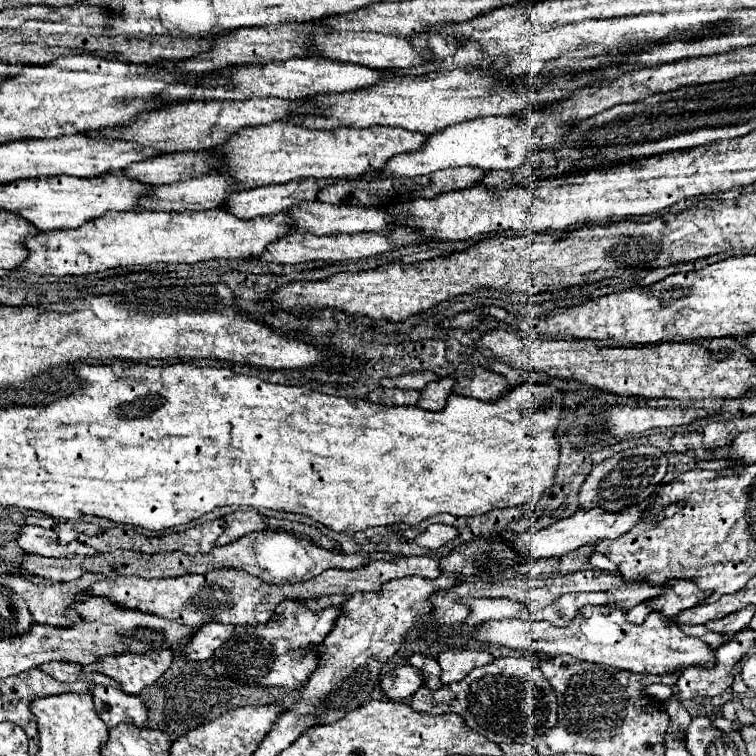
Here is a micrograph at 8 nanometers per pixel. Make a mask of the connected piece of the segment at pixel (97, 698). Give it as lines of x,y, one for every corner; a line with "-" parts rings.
94,686
92,694
96,712
108,728
116,728
122,722
140,728
146,726
146,706
138,696
128,696
112,686

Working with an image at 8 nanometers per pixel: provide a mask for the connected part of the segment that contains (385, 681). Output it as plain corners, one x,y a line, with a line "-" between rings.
398,666
390,672
386,672
380,680
380,692
392,700
404,700
410,698
420,686
420,672
412,666

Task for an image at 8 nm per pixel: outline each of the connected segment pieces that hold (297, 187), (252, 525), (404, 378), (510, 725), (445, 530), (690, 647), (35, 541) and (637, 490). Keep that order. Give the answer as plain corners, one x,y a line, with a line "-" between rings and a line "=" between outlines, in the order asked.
294,180
288,184
270,184
254,190
234,192
226,198
222,208
244,220
254,216
270,216
284,212
300,202
314,202
320,186
316,180
=
246,510
246,512
234,512
224,516
226,518
226,532
218,538
218,546
226,546
246,534
268,530
268,524
260,512
=
410,372
410,374
402,374
402,376
390,376
390,378
382,378
380,386
386,388
414,388
414,390
422,390
428,382
438,380
438,376
434,372
=
526,656
496,658
488,666
474,668
464,680
448,684
448,690
438,688
438,692
430,692
428,688
420,688
410,698
410,706
430,714
456,712
474,732
496,744
526,744
532,738
542,736
556,726
558,708
554,688
540,670
540,660
=
430,524
422,534
418,534
414,538
414,544
422,546
422,548
440,548
446,542
456,538
456,528
454,526
446,526
446,524
=
584,606
576,612
574,620
568,626
554,626
550,622
528,620
490,620
480,624
472,632
472,638
514,650
540,650
550,656
570,654
578,660
616,666
630,672
668,674
674,670
686,670
694,664
702,664
704,668
714,666
714,652
706,648
702,640
686,636
660,612
650,612
642,624
630,624
626,620
626,610
606,606
=
26,526
18,538
18,544
38,556
52,556
52,558
70,558
70,556
92,556
94,552
88,552
88,546
82,542
70,542
66,546
58,544
56,532
46,530
40,526
=
638,446
632,450
624,450
614,454
594,466
590,476
586,478
580,490
580,508
590,510
592,506
602,506
610,512
620,512
630,504
638,504
652,496
656,488
662,484
668,470
668,458
662,448
656,446

